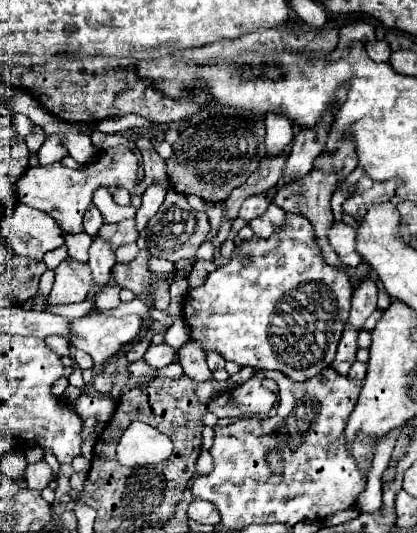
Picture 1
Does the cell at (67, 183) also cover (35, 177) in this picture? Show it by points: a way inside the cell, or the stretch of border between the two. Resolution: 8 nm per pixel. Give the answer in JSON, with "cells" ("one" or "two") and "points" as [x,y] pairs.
{"cells":"one","points":[[51,181]]}

